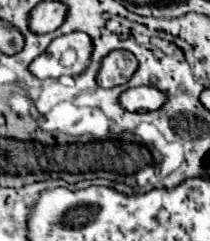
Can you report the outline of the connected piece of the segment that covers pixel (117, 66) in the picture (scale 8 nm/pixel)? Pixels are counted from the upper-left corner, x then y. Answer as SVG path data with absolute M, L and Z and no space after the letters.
M114 50L102 60L96 80L102 88L114 88L126 84L132 78L134 70L138 70L138 60L134 54L128 50Z

